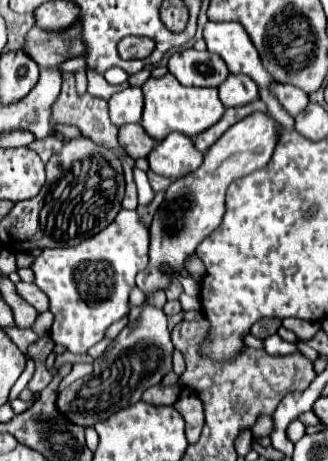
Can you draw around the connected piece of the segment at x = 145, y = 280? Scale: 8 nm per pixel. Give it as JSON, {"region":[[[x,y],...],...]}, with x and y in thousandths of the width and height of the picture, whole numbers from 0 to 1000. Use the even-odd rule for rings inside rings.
{"region":[[[771,243],[753,256],[741,256],[735,265],[710,269],[625,330],[625,347],[595,373],[534,390],[509,408],[503,434],[491,438],[491,447],[460,482],[460,495],[454,495],[454,503],[460,503],[454,577],[442,588],[418,594],[418,620],[442,638],[454,638],[479,625],[509,625],[515,603],[485,590],[491,573],[521,573],[534,586],[552,586],[564,560],[595,547],[607,525],[619,516],[631,516],[637,503],[668,495],[668,486],[680,482],[680,464],[686,464],[692,403],[710,390],[802,364],[838,330],[851,291],[857,291],[857,269],[845,260],[832,260],[814,243]]]}

